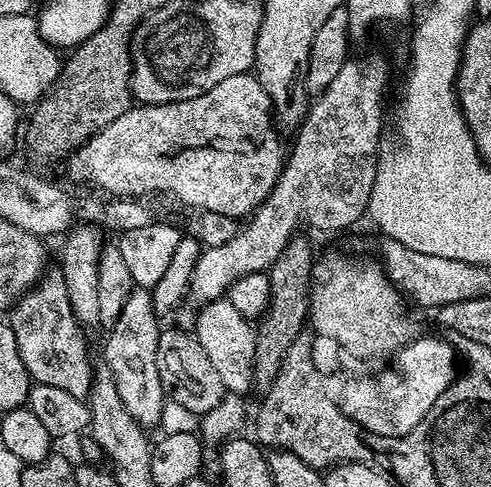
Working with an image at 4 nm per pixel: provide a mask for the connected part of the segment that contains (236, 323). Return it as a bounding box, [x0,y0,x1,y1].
[194,297,257,396]

